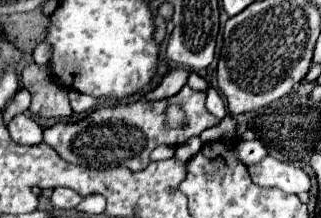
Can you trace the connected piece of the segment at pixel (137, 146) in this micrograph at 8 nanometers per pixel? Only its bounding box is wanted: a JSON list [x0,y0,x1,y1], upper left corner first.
[44,85,220,171]

